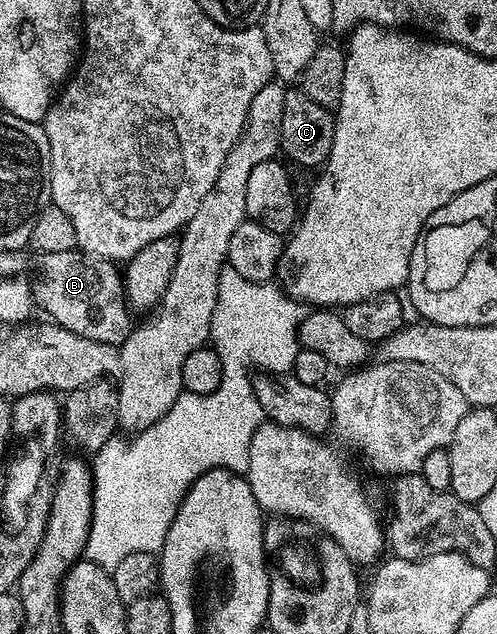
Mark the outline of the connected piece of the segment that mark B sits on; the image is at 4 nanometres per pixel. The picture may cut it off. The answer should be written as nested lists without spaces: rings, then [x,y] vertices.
[[[77,248],[45,255],[41,261],[42,283],[32,290],[37,307],[76,336],[121,347],[132,329],[132,311],[126,304],[124,278],[119,267],[113,262],[95,260]]]

